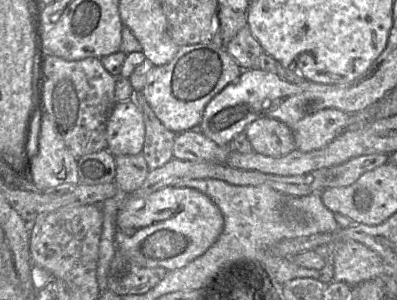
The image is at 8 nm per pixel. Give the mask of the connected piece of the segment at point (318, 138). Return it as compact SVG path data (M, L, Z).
M326 108L305 116L291 126L295 149L309 152L320 149L345 131L349 114Z

